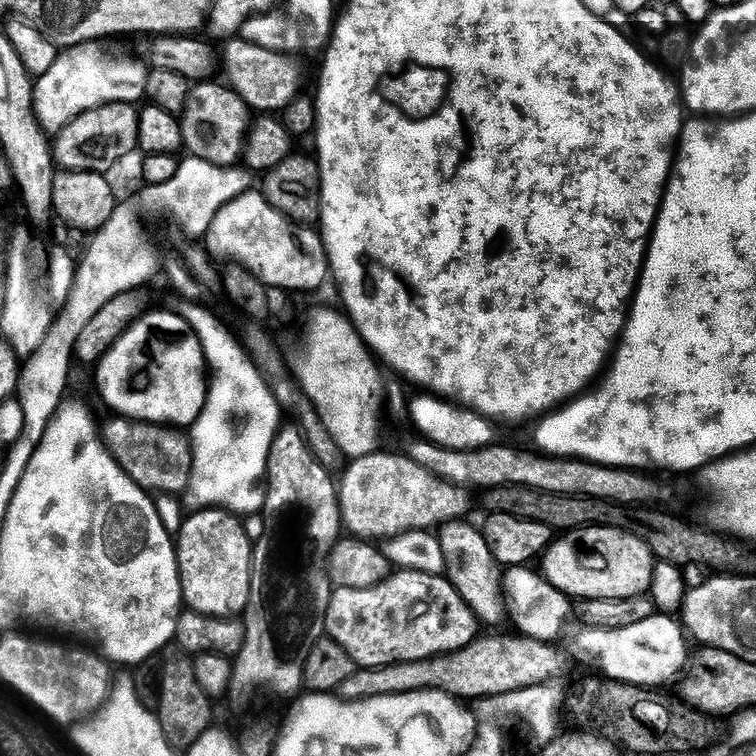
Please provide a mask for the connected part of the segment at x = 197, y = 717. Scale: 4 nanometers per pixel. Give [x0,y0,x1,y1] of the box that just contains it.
[158,646,213,750]

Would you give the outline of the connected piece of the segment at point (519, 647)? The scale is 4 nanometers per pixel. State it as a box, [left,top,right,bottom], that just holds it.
[338,634,568,702]

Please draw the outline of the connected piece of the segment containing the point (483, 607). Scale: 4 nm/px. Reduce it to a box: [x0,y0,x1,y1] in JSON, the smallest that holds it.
[438,522,509,630]

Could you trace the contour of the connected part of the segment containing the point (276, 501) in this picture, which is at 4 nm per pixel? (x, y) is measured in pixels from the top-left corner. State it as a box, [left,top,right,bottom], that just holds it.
[268,425,342,541]

